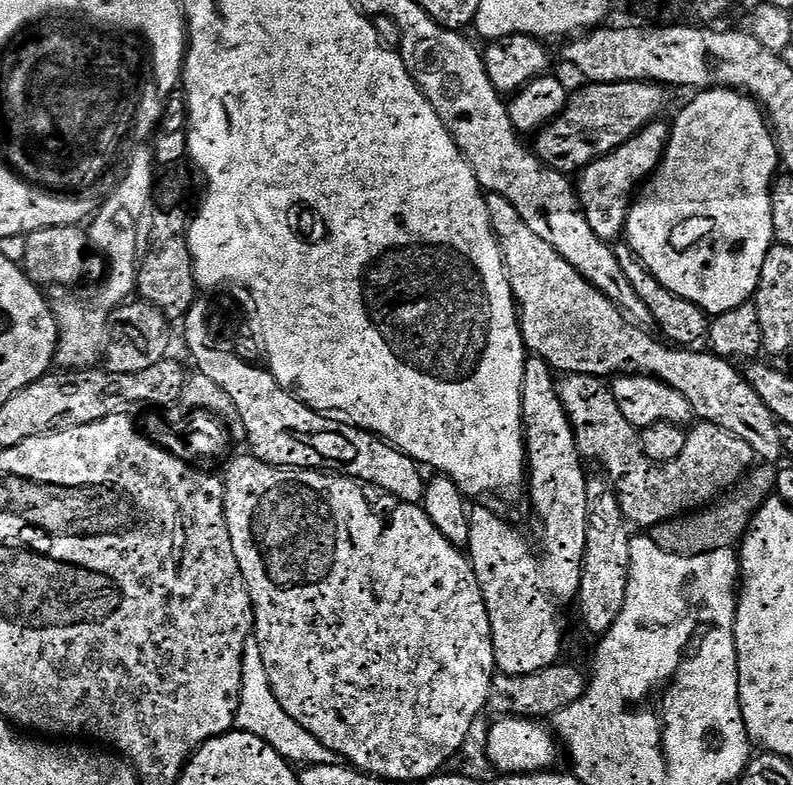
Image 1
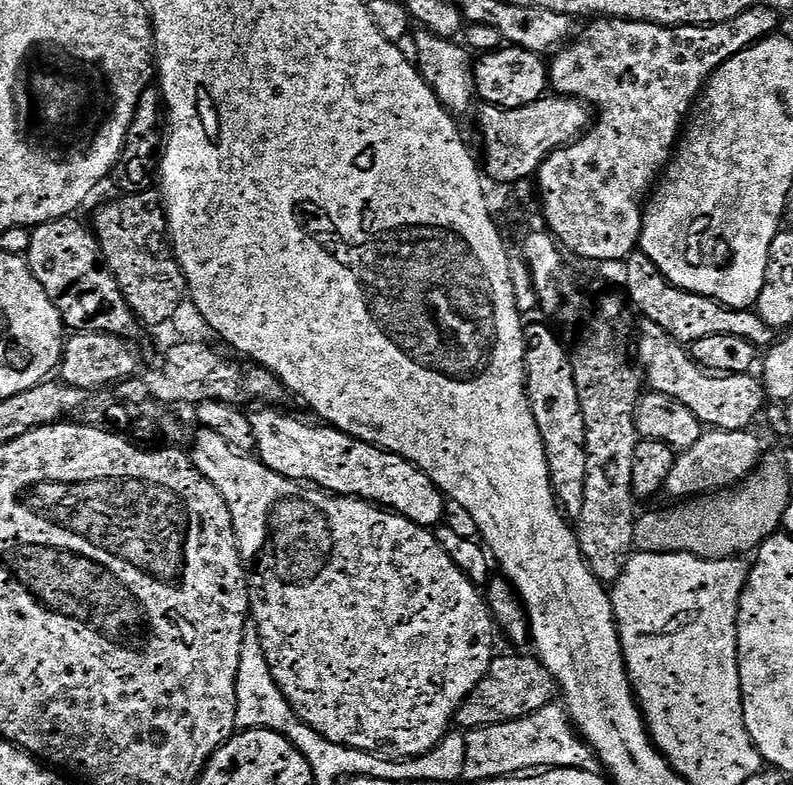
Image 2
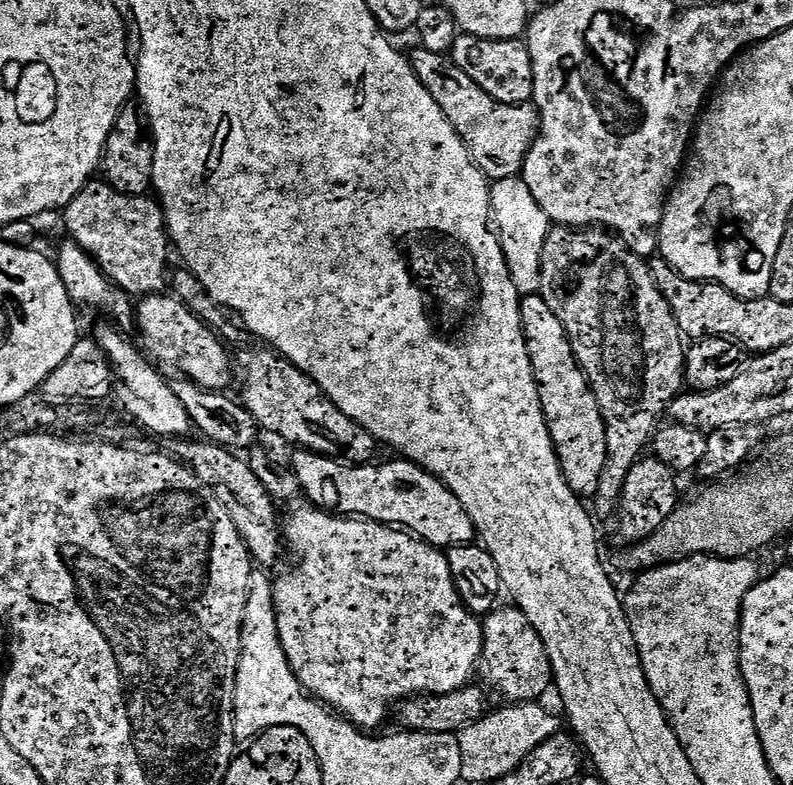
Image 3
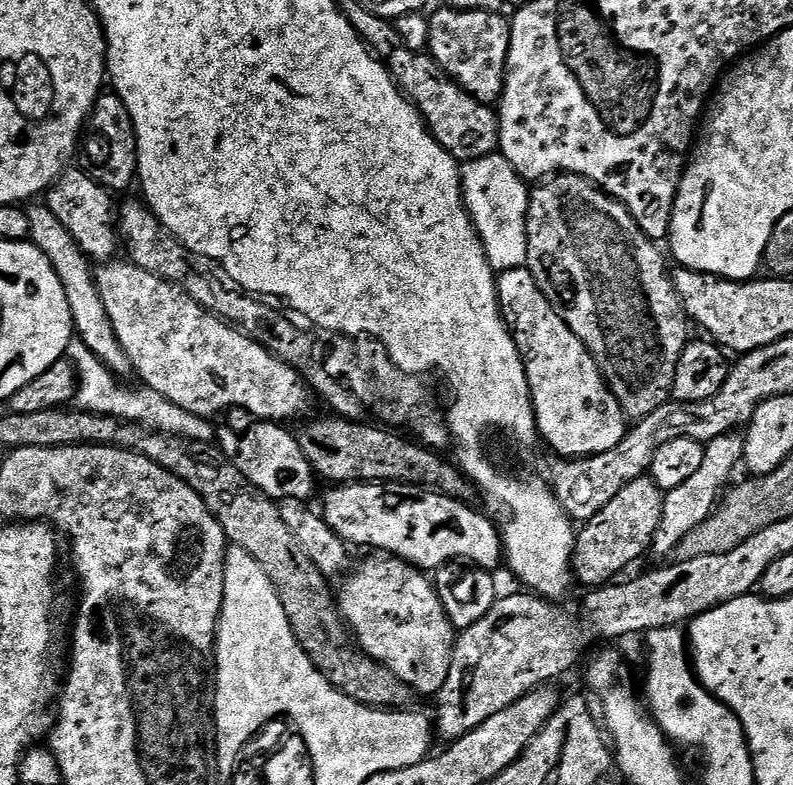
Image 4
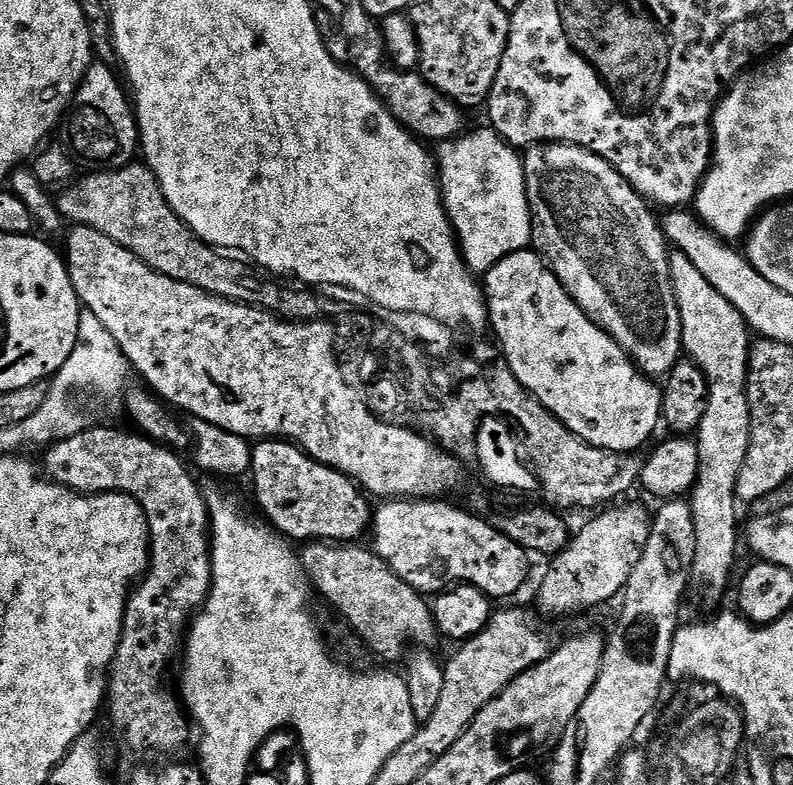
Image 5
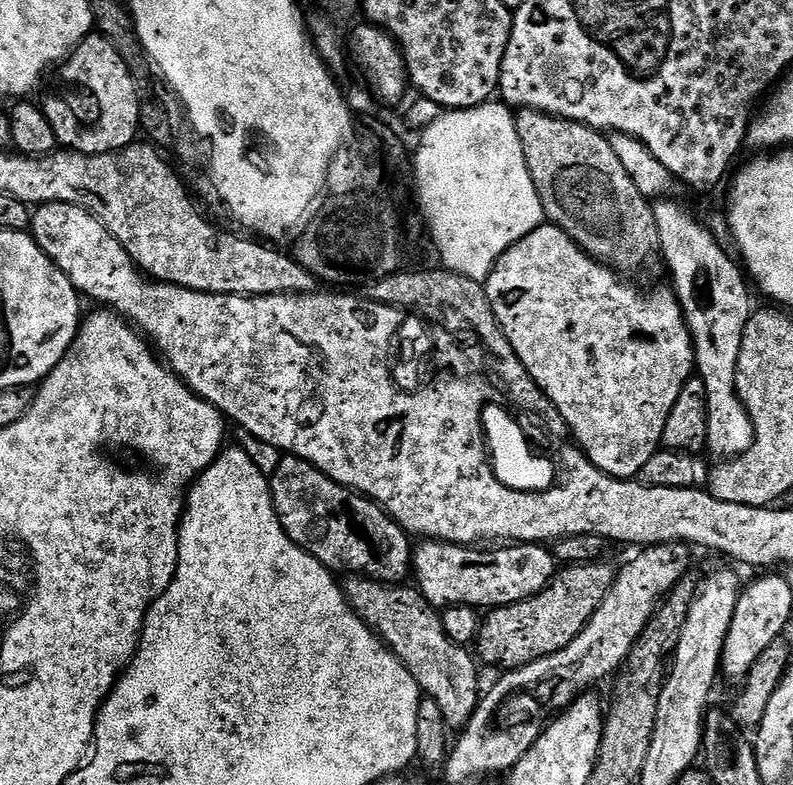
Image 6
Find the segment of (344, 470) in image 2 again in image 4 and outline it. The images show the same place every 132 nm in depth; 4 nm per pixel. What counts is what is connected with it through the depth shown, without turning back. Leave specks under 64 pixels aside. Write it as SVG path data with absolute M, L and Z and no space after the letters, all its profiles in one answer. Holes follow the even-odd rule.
M342 484L332 486L324 496L322 517L349 546L376 548L377 553L405 560L421 570L435 570L444 564L467 562L478 568L496 570L502 564L502 536L480 512L459 500L451 500L437 492L414 484Z

